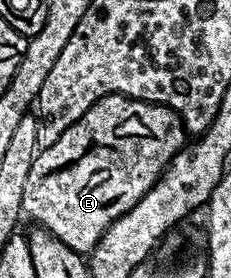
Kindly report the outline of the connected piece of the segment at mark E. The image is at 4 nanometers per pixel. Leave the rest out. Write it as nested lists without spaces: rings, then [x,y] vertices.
[[[105,96],[100,98],[81,118],[72,122],[72,126],[68,126],[68,130],[64,130],[64,134],[60,134],[60,138],[56,138],[56,142],[52,142],[52,146],[41,149],[38,155],[34,157],[32,170],[28,174],[28,186],[24,186],[22,211],[27,217],[31,216],[34,219],[33,223],[37,227],[47,228],[56,238],[60,238],[60,242],[64,242],[64,246],[72,246],[72,250],[89,254],[96,246],[96,242],[100,242],[104,230],[108,230],[108,226],[112,226],[118,218],[128,210],[132,210],[132,206],[136,206],[136,202],[140,202],[140,198],[144,198],[144,194],[148,194],[148,190],[152,190],[155,182],[162,177],[162,171],[169,166],[170,159],[183,148],[187,140],[188,133],[186,127],[182,125],[181,118],[168,106],[153,104],[147,100],[137,100],[131,96]]]

